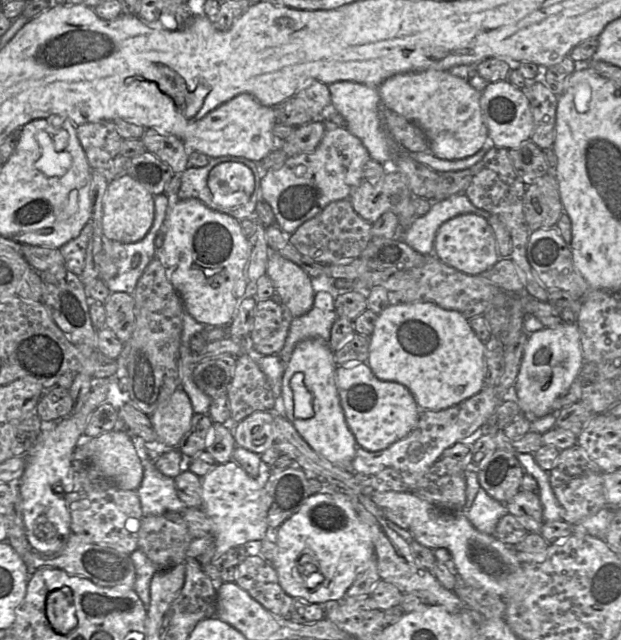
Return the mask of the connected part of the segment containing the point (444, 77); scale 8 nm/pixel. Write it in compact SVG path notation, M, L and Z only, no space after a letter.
M428 69L394 74L383 81L377 90L383 108L418 125L428 140L429 152L440 159L459 160L470 157L481 150L488 139L488 130L480 107L481 92L449 71Z

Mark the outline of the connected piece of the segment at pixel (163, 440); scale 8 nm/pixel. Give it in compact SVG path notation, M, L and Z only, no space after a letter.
M178 387L170 397L150 415L157 441L167 448L177 448L188 431L194 415L186 392Z

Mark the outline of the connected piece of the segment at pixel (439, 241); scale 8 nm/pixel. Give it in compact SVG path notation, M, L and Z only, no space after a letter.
M472 213L457 215L439 227L433 253L446 265L471 276L482 274L500 259L491 226L486 219Z

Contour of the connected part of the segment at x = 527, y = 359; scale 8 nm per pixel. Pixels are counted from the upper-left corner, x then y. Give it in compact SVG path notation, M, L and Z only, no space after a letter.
M576 323L543 328L529 334L513 392L526 416L540 418L553 412L553 403L577 380L584 363L580 333Z

